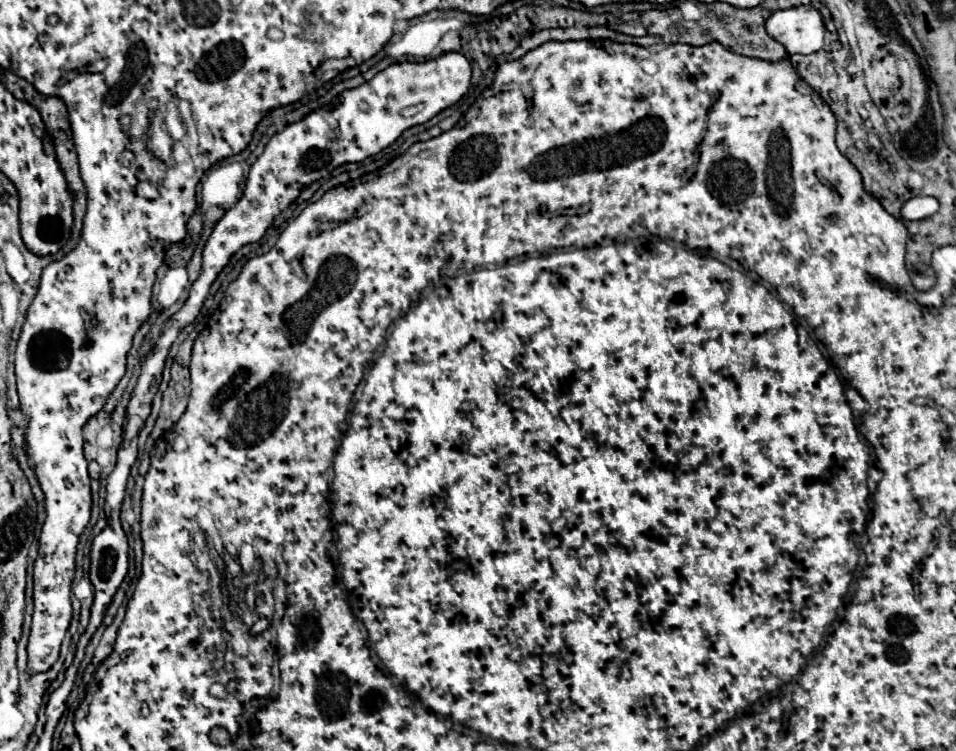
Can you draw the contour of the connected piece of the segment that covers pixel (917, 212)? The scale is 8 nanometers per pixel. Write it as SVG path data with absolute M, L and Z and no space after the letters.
M917 196L905 202L901 214L905 220L923 220L939 210L939 202L933 196Z

